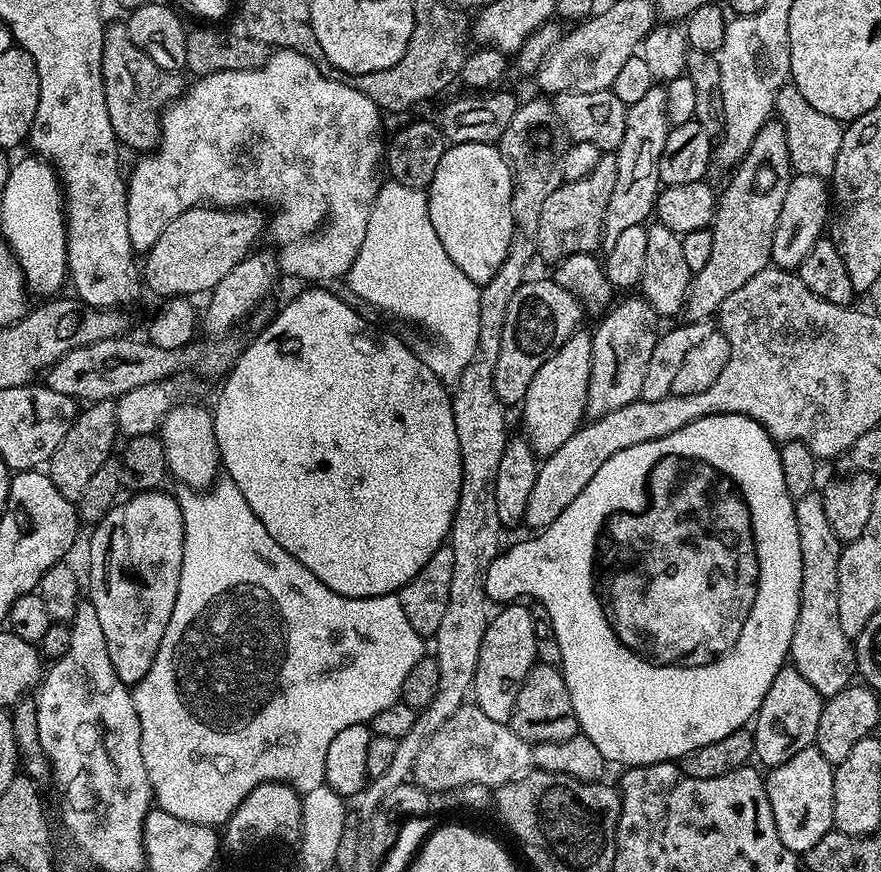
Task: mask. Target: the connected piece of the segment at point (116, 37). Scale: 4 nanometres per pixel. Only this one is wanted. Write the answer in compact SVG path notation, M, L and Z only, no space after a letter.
M109 23L104 30L104 45L102 46L102 78L104 79L104 93L106 94L106 110L110 114L110 126L114 126L114 134L117 141L125 149L133 148L136 154L147 154L160 142L160 121L162 113L171 101L184 95L186 80L183 80L180 72L167 72L158 66L134 42L128 33L127 23Z

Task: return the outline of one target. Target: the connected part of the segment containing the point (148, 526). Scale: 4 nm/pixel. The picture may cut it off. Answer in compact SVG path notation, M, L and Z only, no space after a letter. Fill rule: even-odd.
M164 490L137 492L128 497L128 501L125 499L117 503L91 529L86 596L94 606L94 614L98 614L102 634L106 634L106 650L110 654L110 666L114 666L114 674L118 674L123 684L134 686L139 680L146 678L158 654L158 646L162 646L162 634L166 634L170 614L174 614L182 570L184 519L175 495L167 496Z

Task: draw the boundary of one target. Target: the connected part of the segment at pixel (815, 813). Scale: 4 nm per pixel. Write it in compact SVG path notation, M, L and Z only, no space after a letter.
M815 748L801 750L794 754L790 762L782 762L767 773L764 785L766 794L770 798L770 810L774 810L774 826L778 828L778 838L790 851L803 854L814 846L828 832L833 831L832 815L834 814L834 765L822 758L822 754Z

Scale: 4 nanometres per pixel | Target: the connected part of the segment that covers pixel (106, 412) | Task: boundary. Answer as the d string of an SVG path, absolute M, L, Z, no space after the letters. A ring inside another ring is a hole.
M97 400L89 403L88 408L77 415L75 422L66 430L66 438L58 442L58 450L49 458L46 471L48 477L58 486L58 490L66 499L79 501L80 495L86 490L90 478L113 455L112 447L116 444L118 429L116 426L116 405L111 400Z

